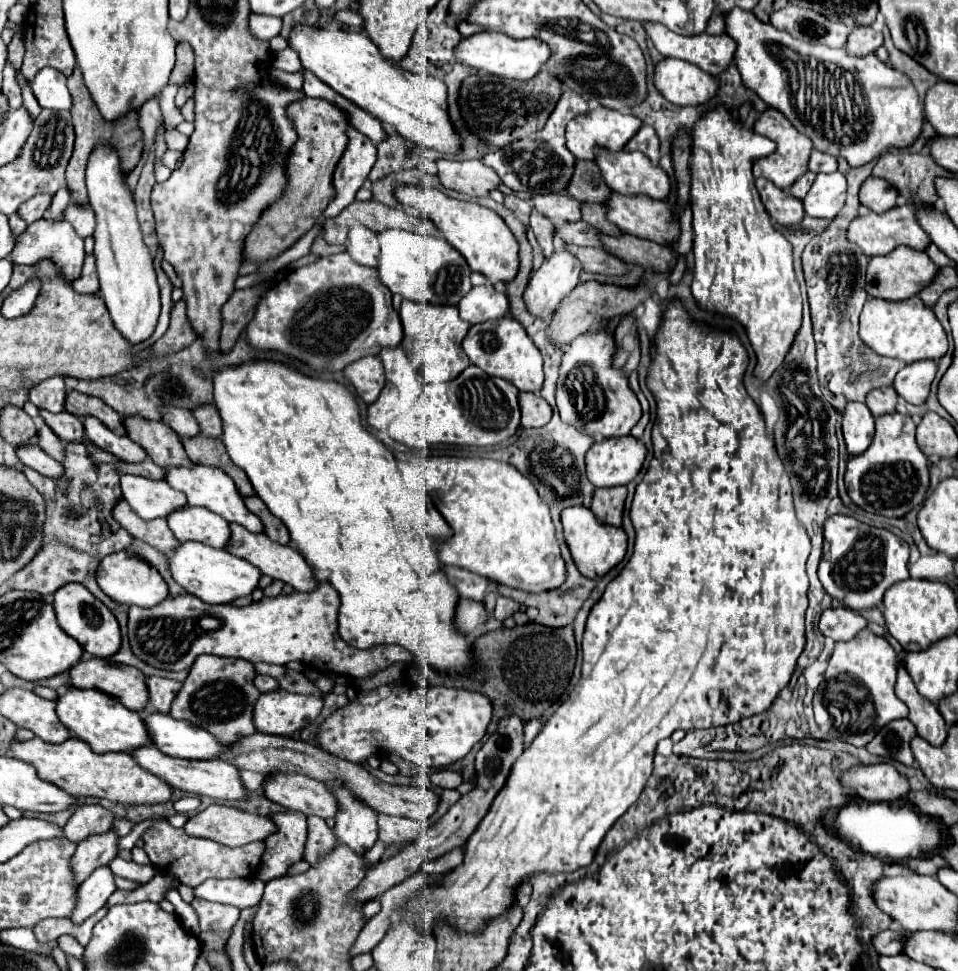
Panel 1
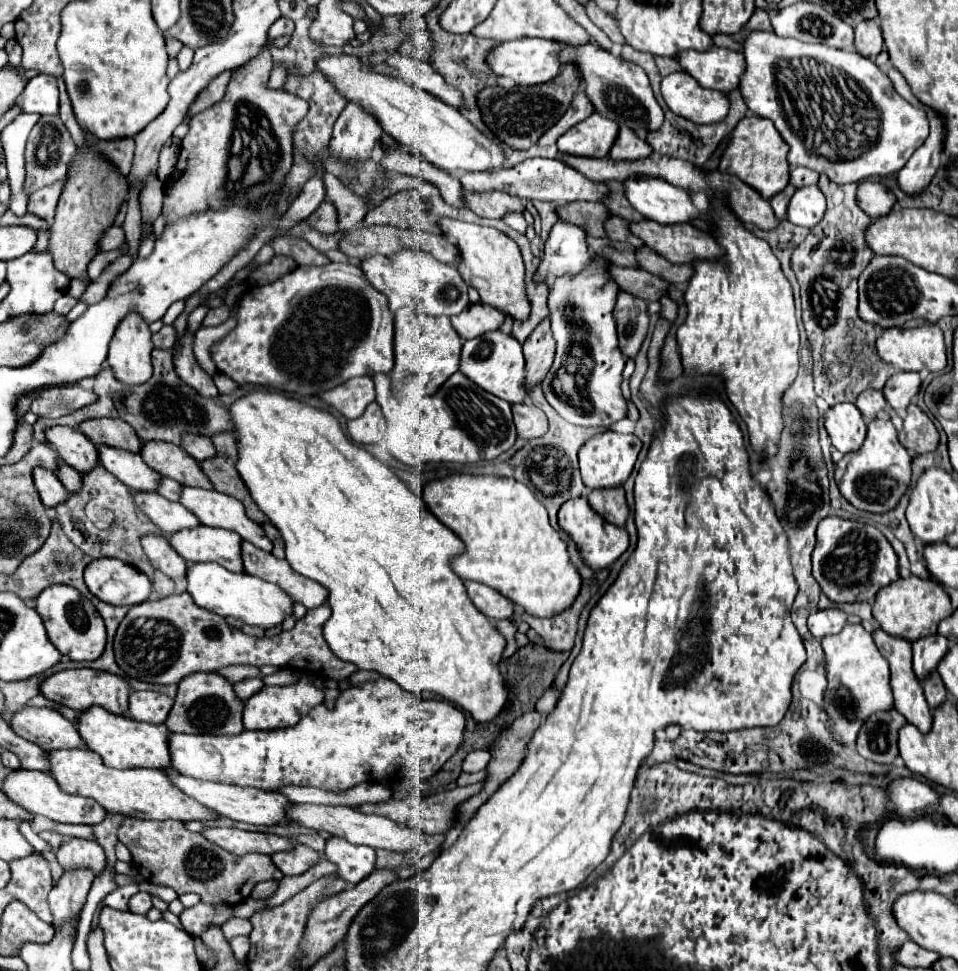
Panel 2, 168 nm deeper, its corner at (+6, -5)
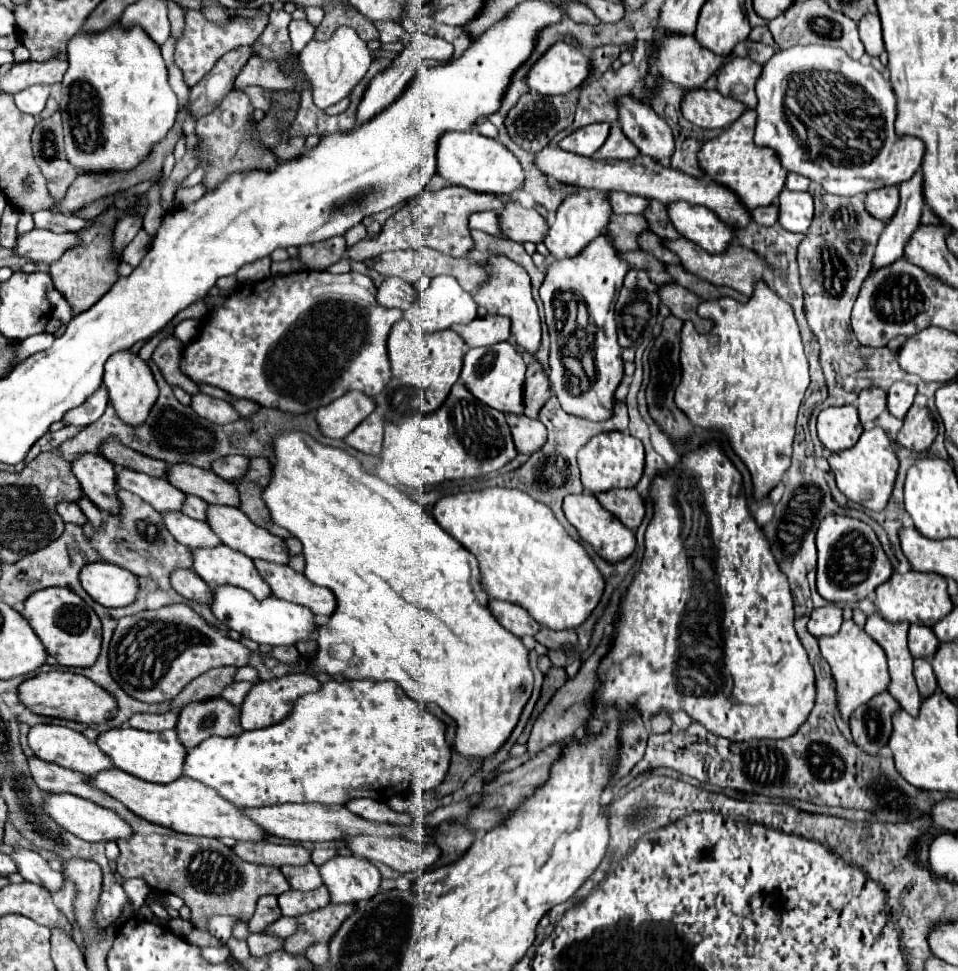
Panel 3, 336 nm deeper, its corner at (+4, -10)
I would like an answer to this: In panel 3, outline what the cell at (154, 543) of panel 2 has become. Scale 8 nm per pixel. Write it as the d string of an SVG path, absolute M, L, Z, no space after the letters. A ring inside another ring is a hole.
M177 568L171 572L171 586L183 596L191 600L199 600L203 604L209 604L211 588L193 572L185 568Z

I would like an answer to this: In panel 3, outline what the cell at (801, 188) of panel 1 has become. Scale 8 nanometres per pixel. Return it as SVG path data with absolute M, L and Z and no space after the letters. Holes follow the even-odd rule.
M771 204L771 206L763 206L763 208L755 208L755 210L751 210L751 218L757 224L773 226L777 222L777 218L779 218L779 206Z

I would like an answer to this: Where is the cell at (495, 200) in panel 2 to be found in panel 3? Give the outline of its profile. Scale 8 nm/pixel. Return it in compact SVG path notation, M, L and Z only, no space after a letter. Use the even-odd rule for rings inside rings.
M507 202L499 214L499 228L515 242L541 242L547 230L545 218L537 210L527 210L517 202Z

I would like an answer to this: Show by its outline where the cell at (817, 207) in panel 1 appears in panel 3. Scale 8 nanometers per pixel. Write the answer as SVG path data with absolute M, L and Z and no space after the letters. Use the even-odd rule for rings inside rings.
M787 188L779 194L779 224L789 232L805 234L813 220L813 196L809 192L789 192Z

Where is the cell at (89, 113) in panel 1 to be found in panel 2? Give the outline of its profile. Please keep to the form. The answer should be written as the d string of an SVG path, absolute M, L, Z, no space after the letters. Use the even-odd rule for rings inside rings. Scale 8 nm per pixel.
M79 149L75 161L69 167L65 189L57 205L57 215L49 229L49 251L53 255L55 267L61 273L67 273L67 277L71 279L91 283L87 275L87 265L97 255L97 243L103 233L113 225L125 197L127 181L119 175L119 169L103 157L91 153L89 149Z

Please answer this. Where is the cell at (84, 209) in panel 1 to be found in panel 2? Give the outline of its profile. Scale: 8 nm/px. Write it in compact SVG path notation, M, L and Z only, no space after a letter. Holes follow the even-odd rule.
M111 227L107 229L107 233L103 235L101 243L99 243L99 251L113 251L113 249L123 249L125 245L125 231L123 227Z

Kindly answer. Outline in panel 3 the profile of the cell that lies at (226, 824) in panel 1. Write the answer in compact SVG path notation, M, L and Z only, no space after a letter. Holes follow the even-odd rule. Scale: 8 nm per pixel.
M267 840L259 842L237 842L233 846L233 852L243 858L245 862L253 864L265 864L265 866L283 866L293 864L301 866L311 860L309 852L299 844L273 844Z

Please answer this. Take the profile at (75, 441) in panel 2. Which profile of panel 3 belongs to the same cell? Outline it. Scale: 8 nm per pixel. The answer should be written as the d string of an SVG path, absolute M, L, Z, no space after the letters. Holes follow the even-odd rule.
M81 454L71 462L71 468L91 502L95 502L101 510L117 512L115 468L103 454Z

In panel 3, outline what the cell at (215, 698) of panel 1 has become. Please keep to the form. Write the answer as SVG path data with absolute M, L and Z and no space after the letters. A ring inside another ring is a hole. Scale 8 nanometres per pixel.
M221 696L185 704L175 730L185 748L193 748L209 736L239 736L243 732L239 708Z

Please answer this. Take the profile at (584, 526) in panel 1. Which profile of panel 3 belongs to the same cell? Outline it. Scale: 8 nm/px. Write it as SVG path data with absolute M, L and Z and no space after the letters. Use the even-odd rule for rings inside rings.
M575 494L575 496L567 496L563 502L563 512L565 518L569 520L571 526L577 528L579 536L589 542L595 552L607 560L607 562L621 562L625 560L633 550L635 550L635 536L629 528L625 528L617 518L613 518L613 514L609 514L593 494Z

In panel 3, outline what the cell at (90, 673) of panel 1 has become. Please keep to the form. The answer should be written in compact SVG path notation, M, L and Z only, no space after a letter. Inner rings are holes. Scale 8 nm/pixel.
M41 672L29 680L25 680L19 686L19 698L21 702L35 714L41 716L53 716L53 718L67 718L83 724L103 724L117 716L117 700L113 694L97 686L93 680L73 674L73 672Z

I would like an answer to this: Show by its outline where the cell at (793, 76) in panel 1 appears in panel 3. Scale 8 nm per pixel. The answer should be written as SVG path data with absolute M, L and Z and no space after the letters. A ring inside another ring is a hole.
M793 46L789 50L777 50L769 62L763 64L761 76L755 84L755 92L757 92L757 130L755 130L755 142L759 146L771 146L773 150L779 152L781 156L781 164L785 166L787 172L797 172L803 174L807 178L811 178L813 182L821 184L829 194L841 194L841 196L857 196L861 192L869 192L875 188L883 188L883 186L897 186L903 180L909 180L913 172L917 172L917 168L923 162L925 156L925 142L917 136L899 136L893 128L893 122L897 118L897 96L889 84L889 80L877 72L871 64L863 64L859 60L853 60L845 54L845 50L841 48L833 48L833 46Z

